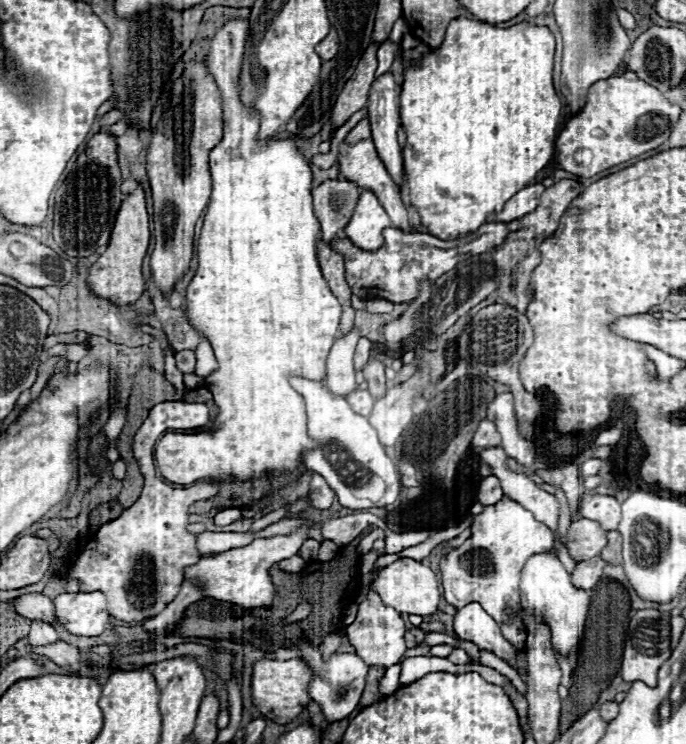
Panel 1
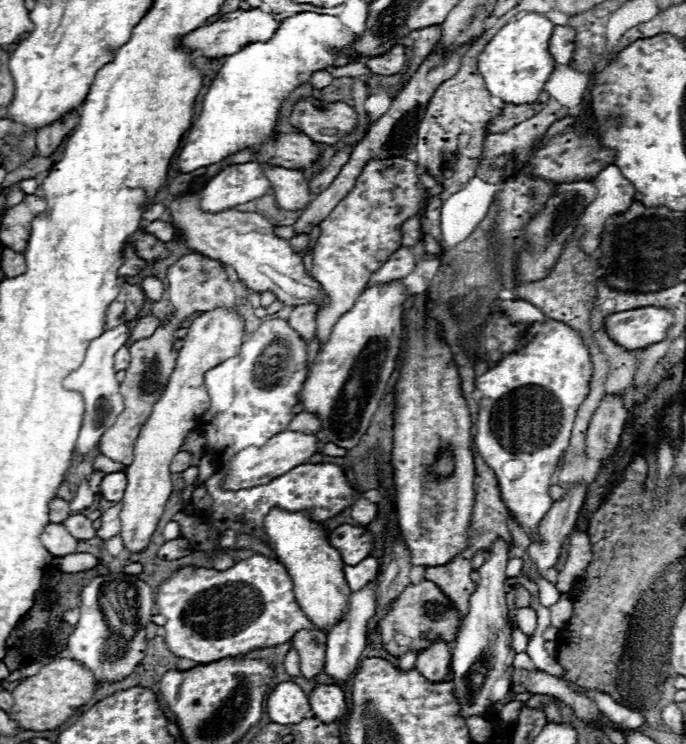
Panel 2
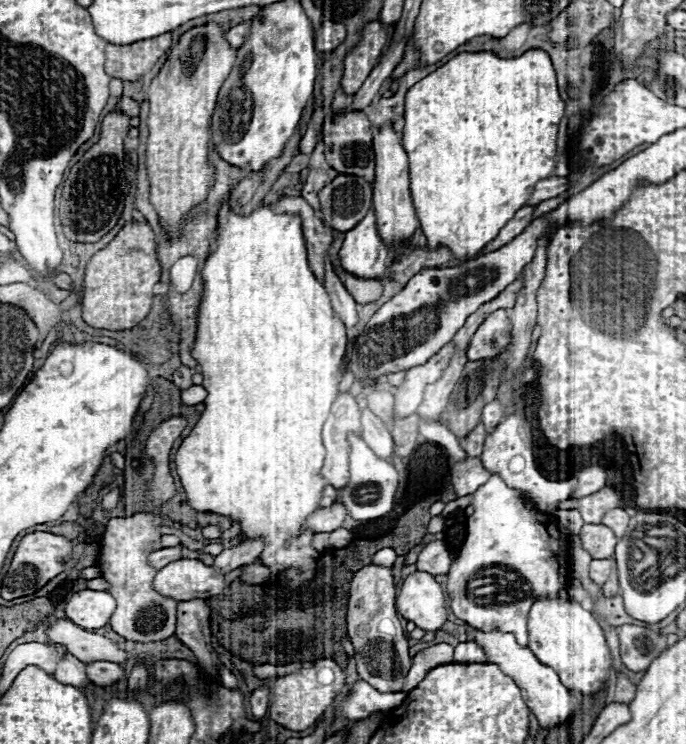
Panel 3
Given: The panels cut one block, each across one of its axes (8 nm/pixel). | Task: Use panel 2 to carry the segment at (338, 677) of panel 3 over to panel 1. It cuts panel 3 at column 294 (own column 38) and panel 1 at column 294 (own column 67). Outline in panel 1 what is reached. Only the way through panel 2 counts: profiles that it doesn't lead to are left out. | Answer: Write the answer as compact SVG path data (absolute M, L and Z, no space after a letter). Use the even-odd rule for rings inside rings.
M298 658L280 662L280 660L258 660L254 664L254 672L252 672L252 698L254 704L258 706L258 710L274 720L276 724L290 724L292 720L298 718L298 714L312 702L312 698L308 696L308 684L314 678L314 670Z

